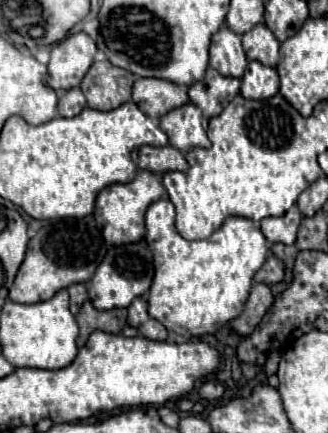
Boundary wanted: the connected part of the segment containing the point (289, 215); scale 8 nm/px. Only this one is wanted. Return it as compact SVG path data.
M293 205L283 217L267 217L267 219L263 219L261 221L261 231L263 231L263 235L265 235L265 239L269 243L293 245L301 219L303 219L301 211L297 209L297 205Z

